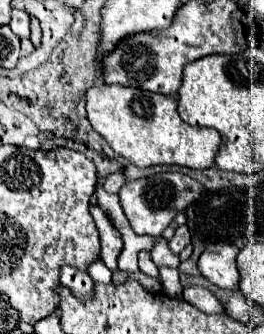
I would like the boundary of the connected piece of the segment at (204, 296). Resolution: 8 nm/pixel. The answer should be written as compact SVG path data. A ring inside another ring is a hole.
M187 287L183 291L183 297L185 297L185 301L189 301L197 309L201 309L203 313L217 313L217 315L225 313L219 299L211 291L207 291L203 287Z

